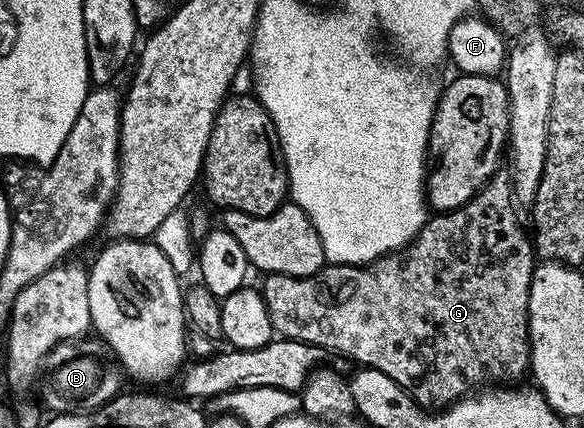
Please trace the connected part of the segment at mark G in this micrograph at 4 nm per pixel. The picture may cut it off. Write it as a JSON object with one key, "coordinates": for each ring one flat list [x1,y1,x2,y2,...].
{"coordinates":[[496,176,460,210,448,210,428,217,419,233,407,243,402,252,386,254,384,258,376,258,361,266,324,265,323,269,304,278,288,274,269,274,262,280,261,293,265,308,274,333,281,338,297,340,310,346,320,346,331,351,332,355,344,354,347,358,359,362,360,367,370,368,389,376,411,397,416,405,425,410,438,412,454,406,461,398,466,398,480,388,492,384,515,384,519,377,531,369,531,340,527,337,527,305,531,295,531,273,537,268,537,254,533,249,532,239,523,231,519,223,519,214,515,211,516,199,513,197,513,186,502,176]]}

